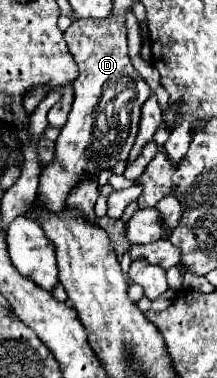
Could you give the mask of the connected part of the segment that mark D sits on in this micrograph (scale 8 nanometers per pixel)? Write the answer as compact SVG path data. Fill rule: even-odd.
M113 17L91 21L91 19L75 19L71 27L65 31L65 41L69 45L69 53L73 55L79 75L73 81L75 99L69 113L67 123L63 125L57 141L55 141L55 155L51 163L41 167L39 175L39 189L37 189L37 205L49 213L61 213L67 205L67 197L75 185L79 185L85 177L97 177L99 171L113 169L119 161L127 161L129 151L135 143L139 121L141 121L141 107L153 93L151 87L143 81L143 77L133 69L129 53L127 53L127 27L125 21L115 21Z

